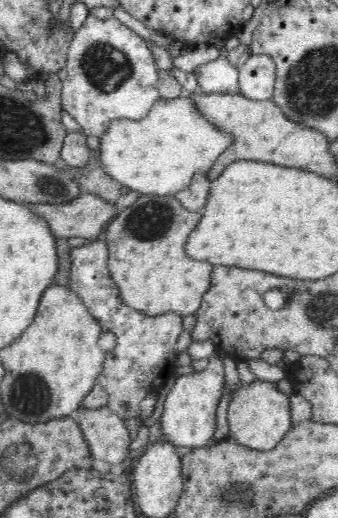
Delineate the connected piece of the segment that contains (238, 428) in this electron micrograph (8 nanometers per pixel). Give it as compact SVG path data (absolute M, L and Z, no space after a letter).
M255 379L242 385L232 397L227 412L229 438L249 449L270 450L294 425L291 421L288 396L277 389L276 383Z

